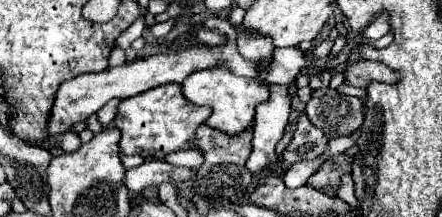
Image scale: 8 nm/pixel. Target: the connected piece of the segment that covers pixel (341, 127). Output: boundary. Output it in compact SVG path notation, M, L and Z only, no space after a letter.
M318 88L306 104L306 116L328 138L348 136L360 128L364 106L360 98L340 94L332 88Z

